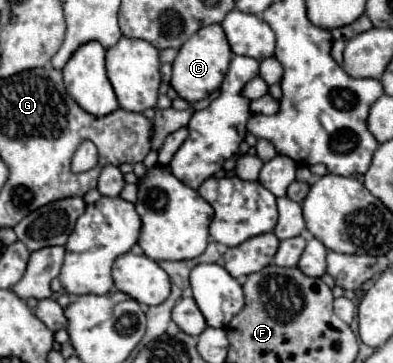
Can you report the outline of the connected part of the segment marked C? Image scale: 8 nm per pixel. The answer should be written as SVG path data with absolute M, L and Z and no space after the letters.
M212 25L212 27L202 27L196 35L192 35L192 39L188 39L188 43L184 43L184 47L180 49L178 57L172 63L172 87L176 89L176 93L186 99L188 103L200 101L200 99L208 99L222 83L228 65L232 59L232 49L226 41L224 29L220 25Z

